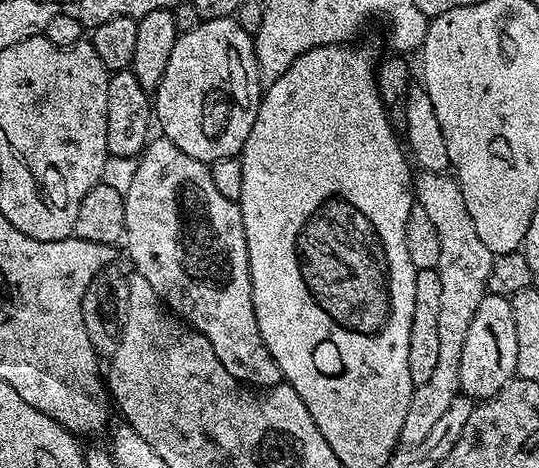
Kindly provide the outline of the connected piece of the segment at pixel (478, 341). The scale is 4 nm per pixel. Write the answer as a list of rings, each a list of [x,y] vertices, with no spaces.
[[[488,294],[483,297],[481,306],[477,306],[477,314],[473,314],[473,322],[469,322],[469,334],[465,334],[459,371],[460,393],[470,396],[475,402],[488,400],[516,379],[516,366],[517,326],[513,326],[510,299]]]

